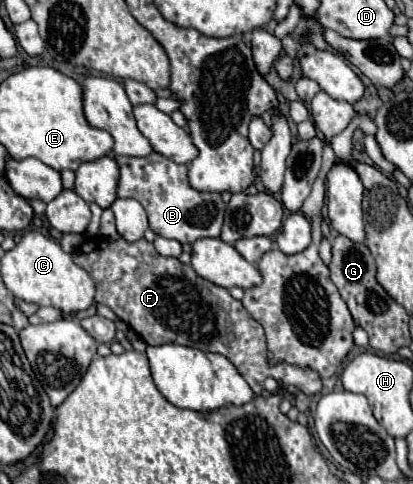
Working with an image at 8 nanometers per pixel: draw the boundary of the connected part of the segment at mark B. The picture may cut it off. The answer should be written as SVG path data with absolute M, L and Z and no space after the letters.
M159 153L147 157L115 155L119 165L117 197L137 199L147 211L149 227L155 235L175 239L179 243L195 243L203 237L219 237L223 225L225 203L219 193L199 193L187 183L187 165L179 165Z

